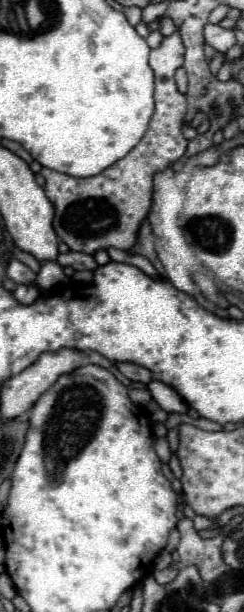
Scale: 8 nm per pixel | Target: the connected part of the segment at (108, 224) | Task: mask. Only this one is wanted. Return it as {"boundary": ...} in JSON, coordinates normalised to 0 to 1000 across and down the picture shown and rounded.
{"boundary":[[[730,54],[672,60],[656,77],[623,80],[615,109],[639,123],[639,181],[623,188],[598,221],[508,260],[475,263],[418,283],[352,292],[287,289],[213,276],[164,279],[189,292],[189,322],[230,335],[221,374],[295,410],[336,410],[369,417],[443,404],[525,410],[557,397],[566,371],[615,342],[631,283],[680,276],[762,247],[770,230],[746,221],[762,158],[730,149],[713,136],[713,116],[746,109],[746,67],[730,67]]]}

